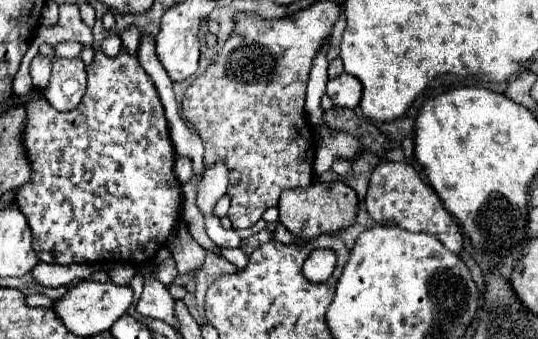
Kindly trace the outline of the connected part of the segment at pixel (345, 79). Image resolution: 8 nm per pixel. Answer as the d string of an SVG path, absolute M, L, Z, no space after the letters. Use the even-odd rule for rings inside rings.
M341 73L327 81L327 95L337 107L357 107L361 101L361 81L349 73Z

